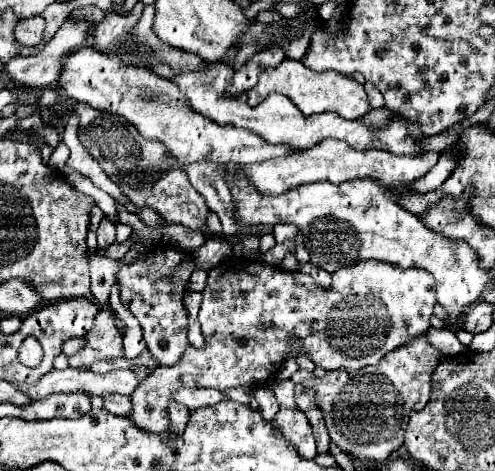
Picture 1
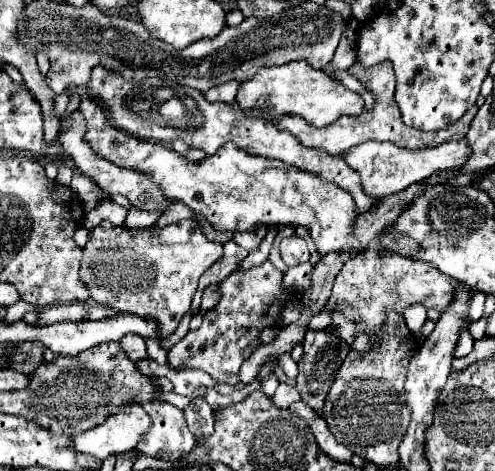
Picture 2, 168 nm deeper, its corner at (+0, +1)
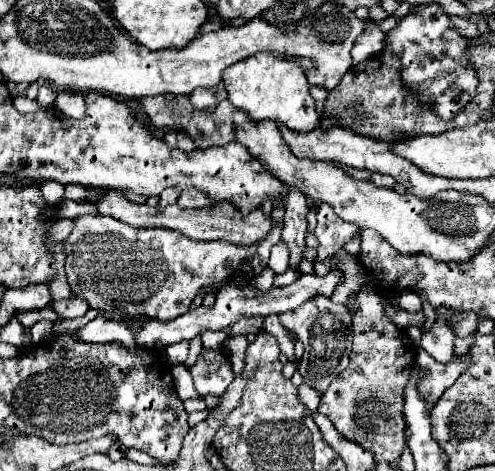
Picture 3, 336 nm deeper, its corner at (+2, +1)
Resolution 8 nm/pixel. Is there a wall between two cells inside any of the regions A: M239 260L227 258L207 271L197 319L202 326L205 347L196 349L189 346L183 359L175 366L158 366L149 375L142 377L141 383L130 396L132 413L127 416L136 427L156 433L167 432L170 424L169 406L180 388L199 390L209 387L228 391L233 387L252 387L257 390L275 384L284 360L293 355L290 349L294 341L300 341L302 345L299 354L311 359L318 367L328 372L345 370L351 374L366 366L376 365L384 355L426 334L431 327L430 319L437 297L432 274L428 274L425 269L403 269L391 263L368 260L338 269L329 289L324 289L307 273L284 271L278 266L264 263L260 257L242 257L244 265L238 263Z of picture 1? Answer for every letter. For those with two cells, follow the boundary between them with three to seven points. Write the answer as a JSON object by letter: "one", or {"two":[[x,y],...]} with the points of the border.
{"A":"one"}

